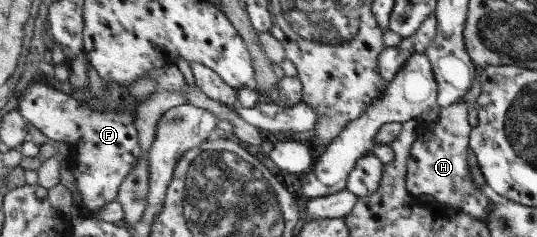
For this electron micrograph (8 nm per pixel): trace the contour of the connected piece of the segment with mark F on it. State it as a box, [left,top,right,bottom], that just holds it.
[16,82,142,219]

